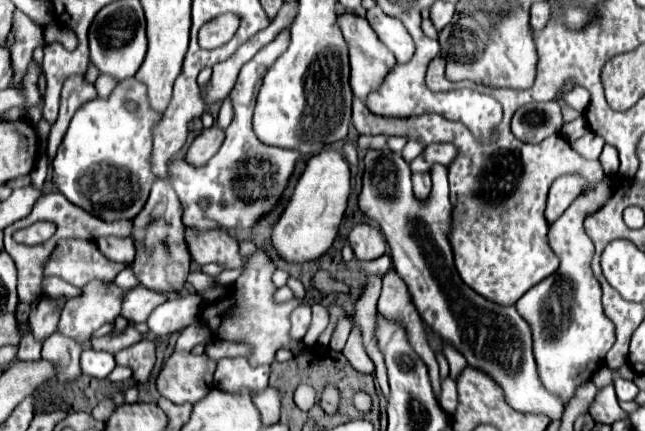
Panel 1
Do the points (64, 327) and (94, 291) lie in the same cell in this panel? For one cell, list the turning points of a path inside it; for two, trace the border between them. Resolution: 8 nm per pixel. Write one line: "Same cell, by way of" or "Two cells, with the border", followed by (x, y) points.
Same cell, by way of (73, 333)

